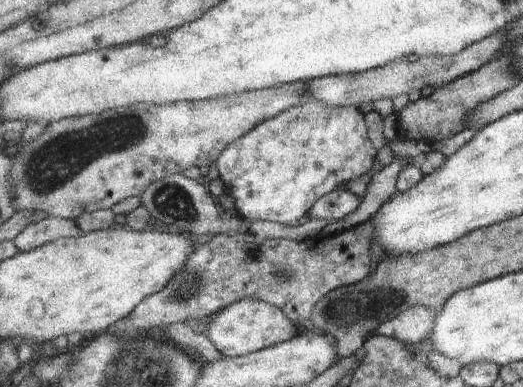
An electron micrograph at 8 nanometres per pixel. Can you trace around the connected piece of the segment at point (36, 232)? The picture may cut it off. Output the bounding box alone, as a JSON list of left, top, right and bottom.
[17,216,85,252]

